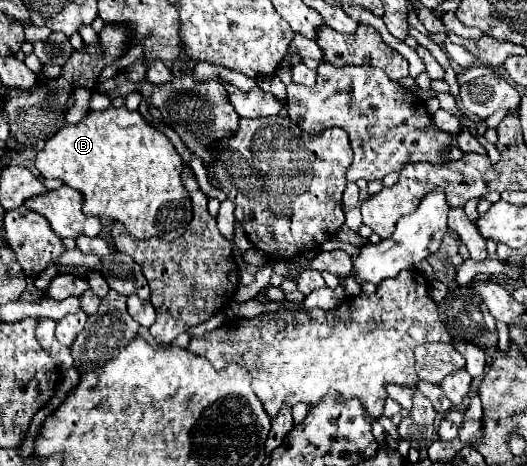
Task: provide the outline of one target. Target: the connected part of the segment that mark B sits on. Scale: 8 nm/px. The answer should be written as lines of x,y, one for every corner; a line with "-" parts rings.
109,106
107,110
89,112
81,122
63,126
37,154
35,166
43,178
57,178
63,184
79,190
83,194
83,214
121,222
135,238
145,240
155,236
171,242
185,232
193,218
189,192
183,188
179,176
179,168
183,168
181,156
163,132
157,132
139,112
129,112
125,106

